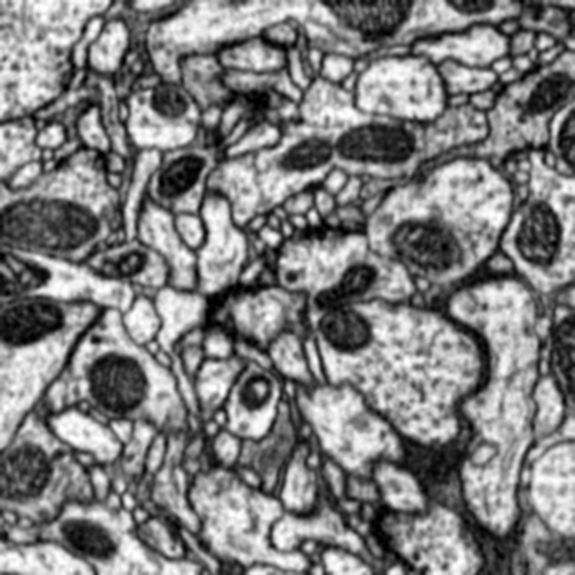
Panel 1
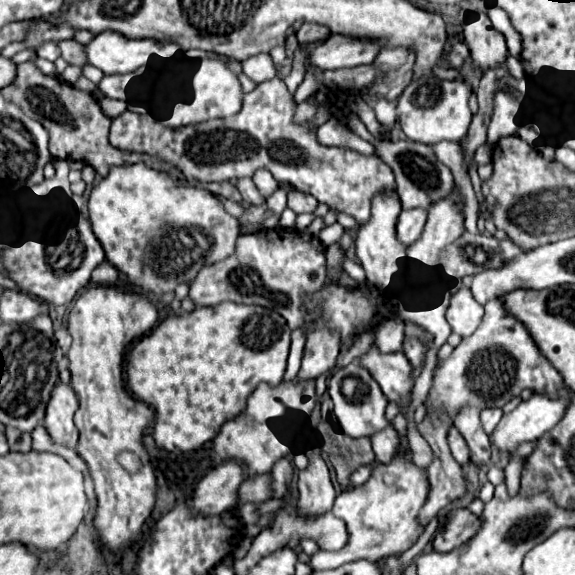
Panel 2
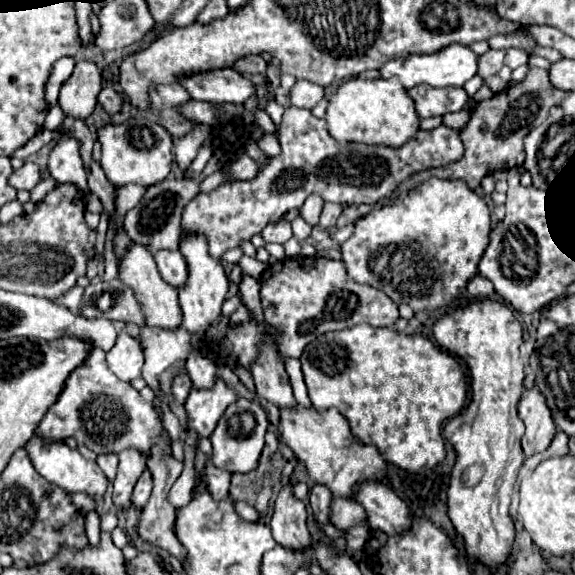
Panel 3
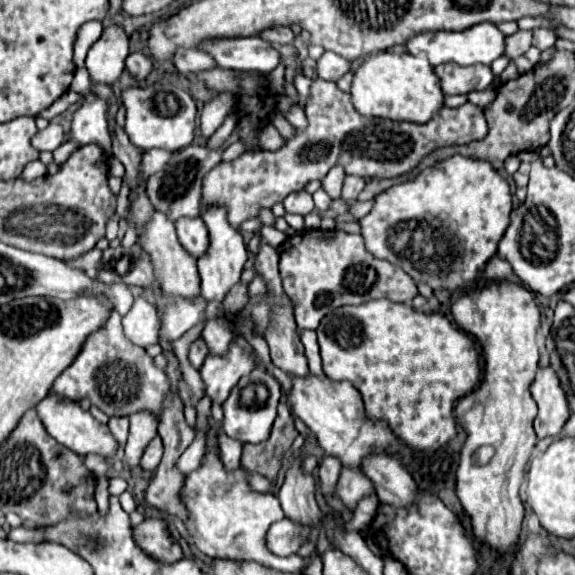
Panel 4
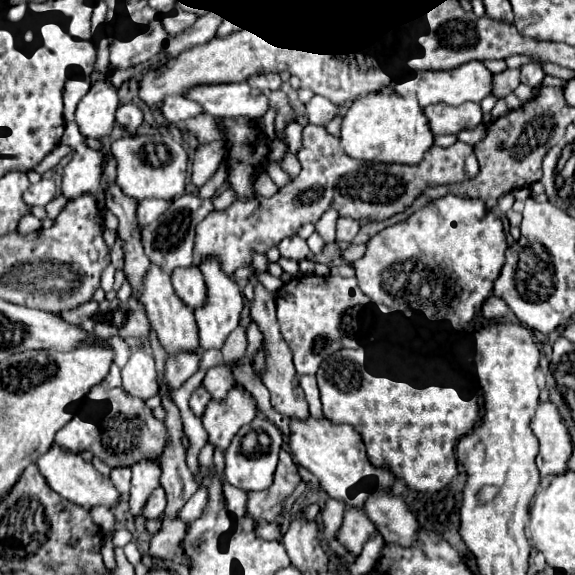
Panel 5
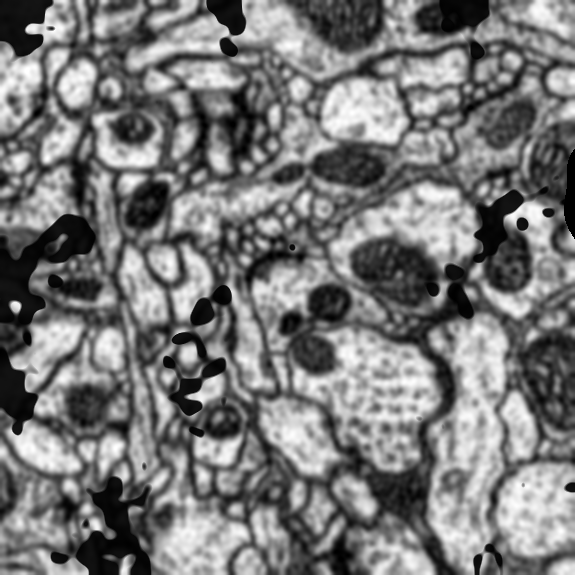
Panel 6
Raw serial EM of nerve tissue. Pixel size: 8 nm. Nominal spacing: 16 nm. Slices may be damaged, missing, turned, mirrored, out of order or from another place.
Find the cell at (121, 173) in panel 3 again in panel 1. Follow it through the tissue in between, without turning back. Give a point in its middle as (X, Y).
(165, 118)

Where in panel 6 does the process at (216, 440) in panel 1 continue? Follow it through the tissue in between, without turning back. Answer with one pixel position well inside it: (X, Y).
(204, 476)

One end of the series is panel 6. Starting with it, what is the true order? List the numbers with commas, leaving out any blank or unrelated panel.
6, 5, 4, 3, 2, 1

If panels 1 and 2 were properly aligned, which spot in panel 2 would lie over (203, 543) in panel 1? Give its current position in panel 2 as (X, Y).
(413, 537)

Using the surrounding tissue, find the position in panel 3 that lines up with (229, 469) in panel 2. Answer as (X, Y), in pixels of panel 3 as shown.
(374, 491)

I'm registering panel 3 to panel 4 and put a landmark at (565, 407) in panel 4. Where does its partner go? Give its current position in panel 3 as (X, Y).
(552, 424)

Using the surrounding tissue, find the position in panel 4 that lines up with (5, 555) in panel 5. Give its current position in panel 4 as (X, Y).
(0, 499)

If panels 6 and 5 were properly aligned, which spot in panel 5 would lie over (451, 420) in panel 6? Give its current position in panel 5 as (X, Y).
(482, 435)

